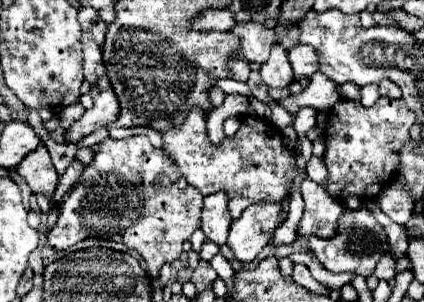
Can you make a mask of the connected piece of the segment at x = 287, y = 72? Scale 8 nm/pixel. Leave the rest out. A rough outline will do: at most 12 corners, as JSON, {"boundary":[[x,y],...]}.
{"boundary":[[272,44],[262,64],[264,84],[286,88],[296,80],[282,44]]}

